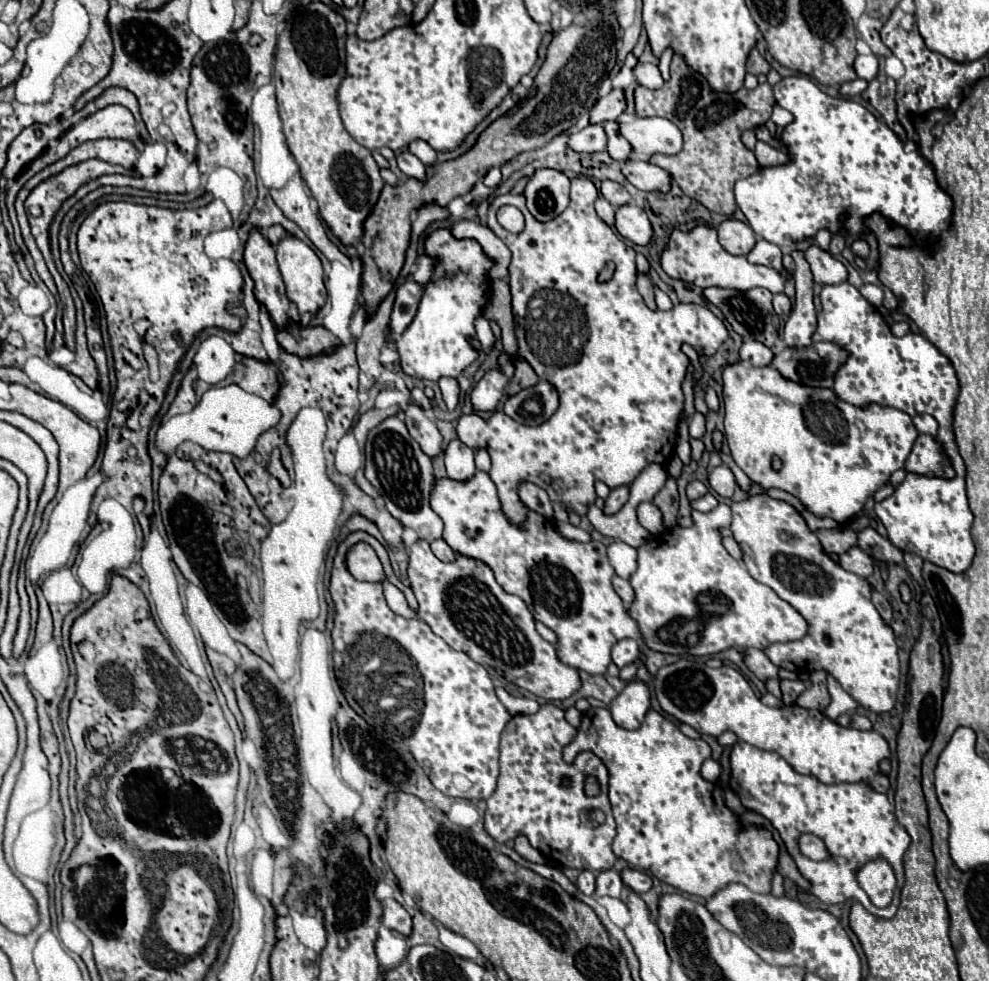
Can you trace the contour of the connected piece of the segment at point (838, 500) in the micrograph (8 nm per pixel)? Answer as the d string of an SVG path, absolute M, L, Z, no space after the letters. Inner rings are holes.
M735 362L723 370L723 400L725 400L725 436L731 448L735 464L761 488L781 488L797 496L815 516L831 516L839 524L849 522L859 514L865 500L885 486L889 476L903 468L911 446L915 442L917 428L911 416L871 404L869 408L857 408L841 402L829 388L809 388L783 378L773 366L755 368L745 362ZM771 456L783 460L783 468L777 472L771 468Z

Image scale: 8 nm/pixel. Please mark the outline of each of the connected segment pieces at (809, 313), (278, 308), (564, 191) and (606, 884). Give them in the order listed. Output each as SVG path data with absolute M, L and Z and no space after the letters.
M791 252L795 260L795 310L789 314L789 320L783 328L783 342L789 348L803 348L811 344L811 336L817 326L817 312L813 308L813 276L803 252Z
M259 230L251 232L245 244L243 262L249 270L249 276L255 282L253 288L255 300L263 304L265 310L269 310L275 328L283 330L291 322L289 318L291 302L285 294L283 278L275 262L275 248L267 242L267 238Z
M537 170L525 186L525 200L535 220L549 222L569 204L569 178L557 170Z
M605 870L597 874L597 888L595 888L595 896L613 896L619 898L623 888L623 882L619 878L619 874L615 870Z

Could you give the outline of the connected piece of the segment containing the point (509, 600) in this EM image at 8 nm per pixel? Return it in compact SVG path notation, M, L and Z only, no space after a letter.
M417 540L410 547L409 552L409 582L411 590L415 592L419 600L419 612L417 616L425 620L431 630L441 636L451 648L465 652L471 660L475 660L481 666L493 668L497 674L501 674L507 682L525 688L545 700L563 700L569 698L573 692L579 690L581 680L579 672L571 666L565 666L557 660L555 646L543 640L533 622L533 614L525 606L525 602L519 596L507 594L493 576L493 570L479 560L463 558L455 554L453 562L441 562L430 549L430 544L425 540Z

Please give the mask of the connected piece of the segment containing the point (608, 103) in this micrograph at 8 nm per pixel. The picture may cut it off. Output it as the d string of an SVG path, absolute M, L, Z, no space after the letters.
M611 90L605 98L599 98L597 104L591 108L589 118L591 122L603 124L607 120L617 120L625 110L625 96L623 90Z

